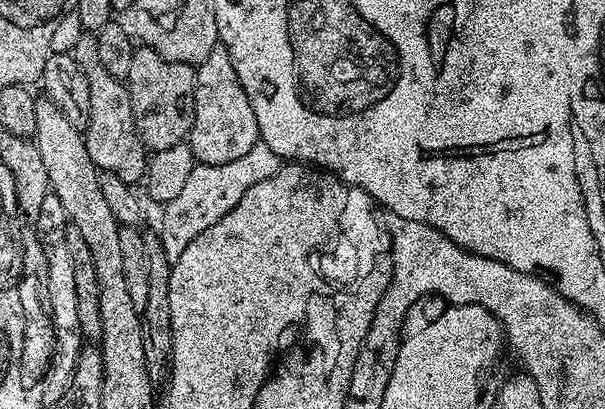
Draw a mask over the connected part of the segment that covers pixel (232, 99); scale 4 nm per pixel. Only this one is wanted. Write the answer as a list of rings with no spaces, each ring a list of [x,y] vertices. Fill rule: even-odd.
[[[221,44],[212,48],[208,60],[197,66],[194,75],[196,108],[188,139],[194,161],[198,164],[228,164],[228,160],[244,156],[244,152],[248,152],[248,148],[260,140],[252,104],[248,104],[240,76],[236,76],[236,68],[232,68],[232,56],[228,56],[228,48]]]

